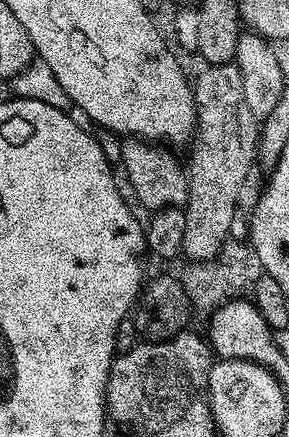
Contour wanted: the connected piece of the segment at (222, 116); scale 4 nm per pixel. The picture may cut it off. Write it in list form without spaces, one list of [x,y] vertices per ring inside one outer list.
[[[235,63],[225,65],[213,65],[211,67],[204,67],[204,72],[199,77],[194,77],[193,87],[195,90],[195,122],[197,125],[197,135],[193,140],[193,147],[191,152],[191,168],[189,164],[189,187],[187,190],[187,202],[185,205],[185,242],[183,243],[183,256],[188,261],[198,262],[200,260],[214,260],[219,254],[219,249],[227,243],[231,235],[231,227],[233,226],[233,218],[237,214],[235,208],[239,204],[239,195],[243,192],[243,183],[247,180],[247,175],[251,172],[251,167],[256,167],[257,164],[257,149],[259,146],[259,129],[260,125],[257,123],[257,117],[249,114],[249,106],[245,102],[245,86],[241,86],[241,70]]]

